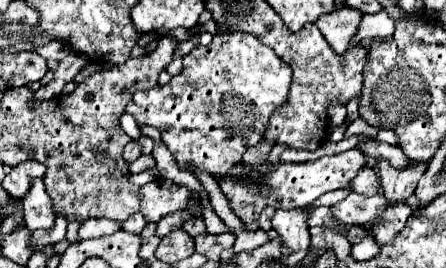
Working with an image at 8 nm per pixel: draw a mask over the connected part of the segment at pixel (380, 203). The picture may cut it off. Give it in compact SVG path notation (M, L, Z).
M350 193L346 199L332 205L332 213L344 225L378 225L384 221L388 207L390 201L382 193L374 197Z

